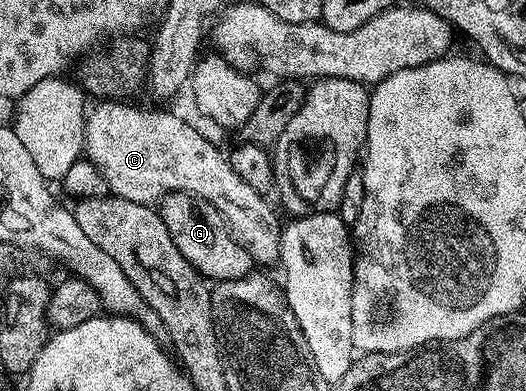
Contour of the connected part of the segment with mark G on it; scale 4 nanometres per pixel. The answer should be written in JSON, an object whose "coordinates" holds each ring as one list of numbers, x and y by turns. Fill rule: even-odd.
{"coordinates":[[166,192,159,202,159,212,163,223,167,223,167,231,171,231,171,239,175,239,175,247,179,247,183,259,187,259,202,277,213,283,238,281,254,272,252,255,233,238,219,211,202,197]]}

